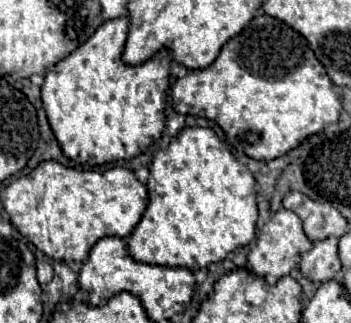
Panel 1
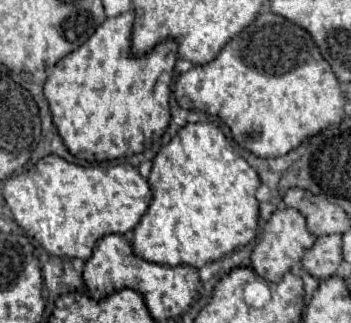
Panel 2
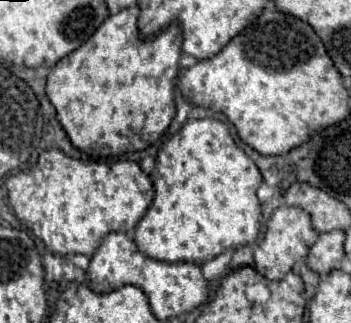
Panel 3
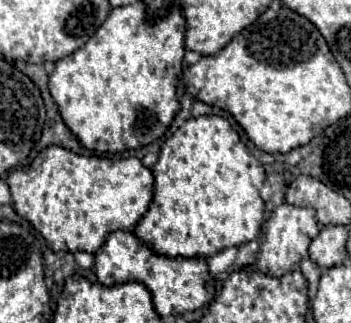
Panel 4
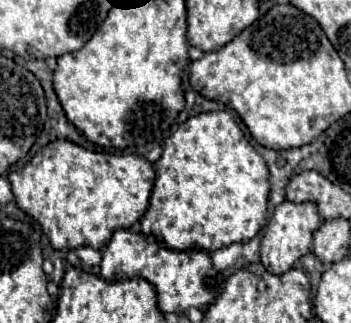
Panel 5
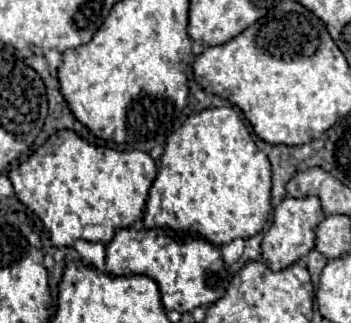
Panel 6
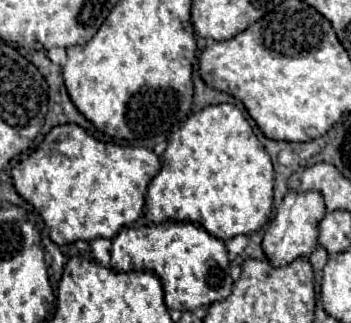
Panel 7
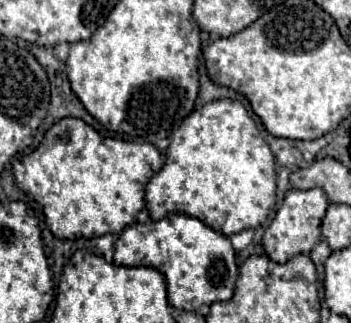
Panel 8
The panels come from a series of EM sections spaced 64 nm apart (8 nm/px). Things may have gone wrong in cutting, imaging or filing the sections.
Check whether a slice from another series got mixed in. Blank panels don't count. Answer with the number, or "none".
none

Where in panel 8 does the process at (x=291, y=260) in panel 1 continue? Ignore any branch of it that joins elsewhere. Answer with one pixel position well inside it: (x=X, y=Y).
(x=294, y=231)

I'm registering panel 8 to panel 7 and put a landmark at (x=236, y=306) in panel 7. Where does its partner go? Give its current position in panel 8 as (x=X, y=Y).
(x=236, y=306)

